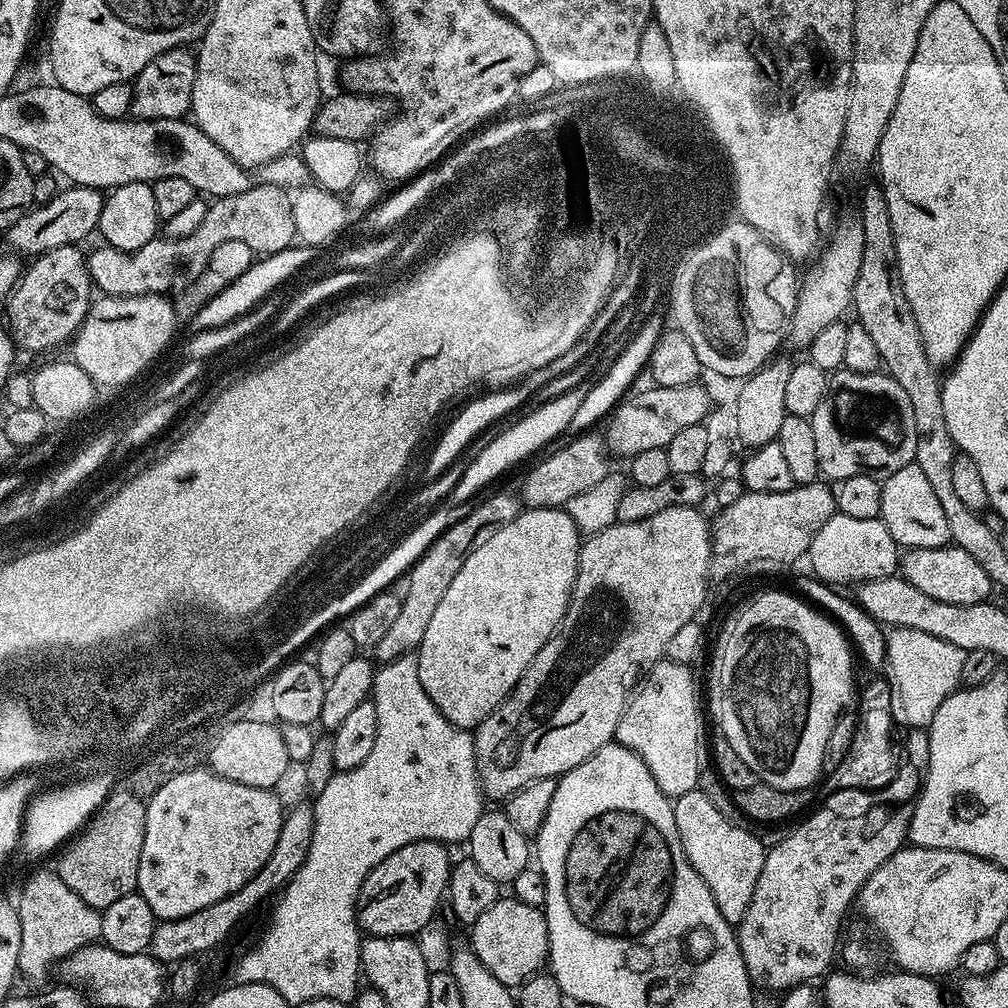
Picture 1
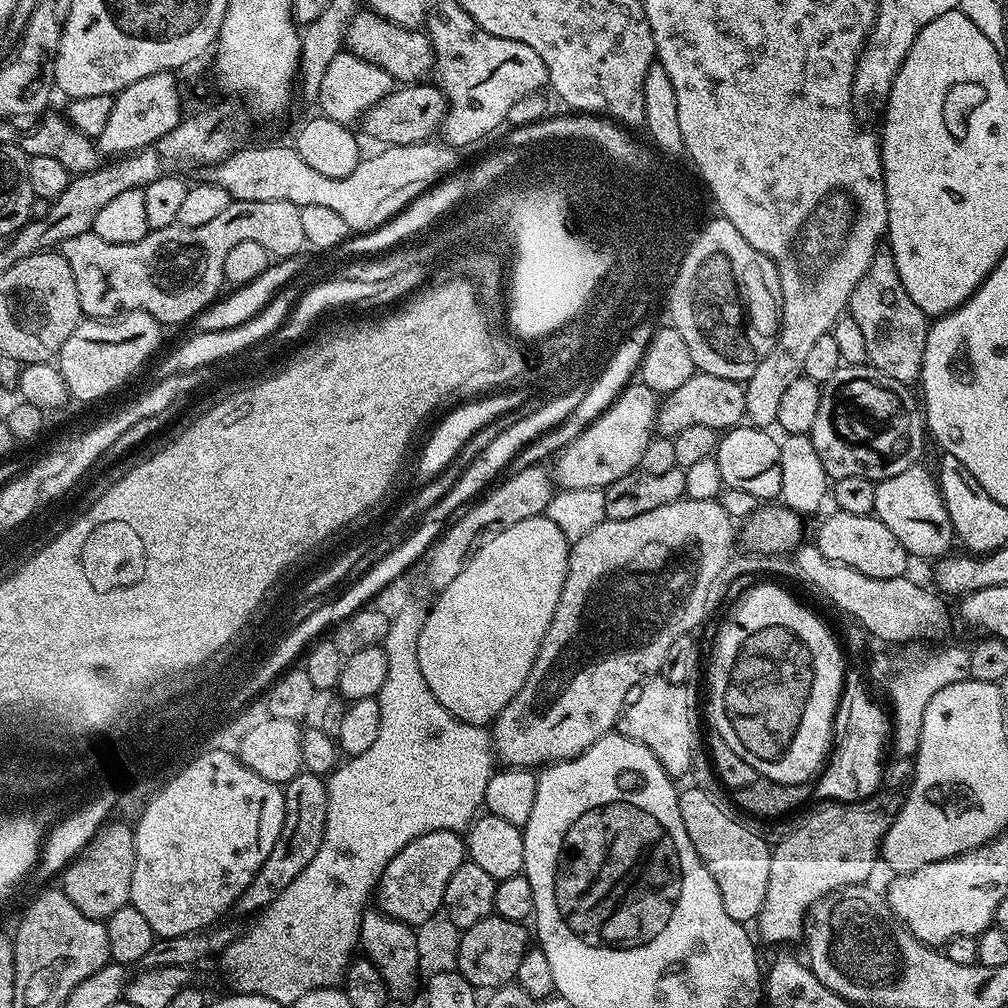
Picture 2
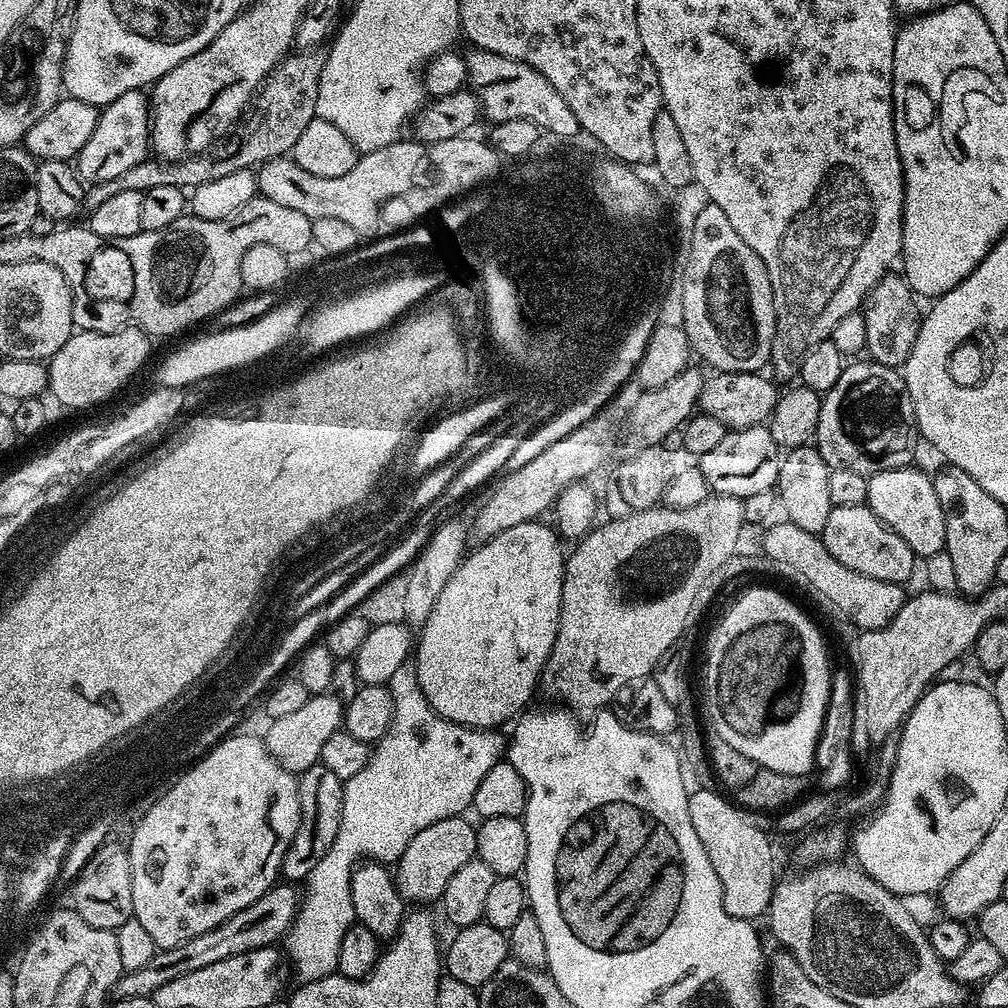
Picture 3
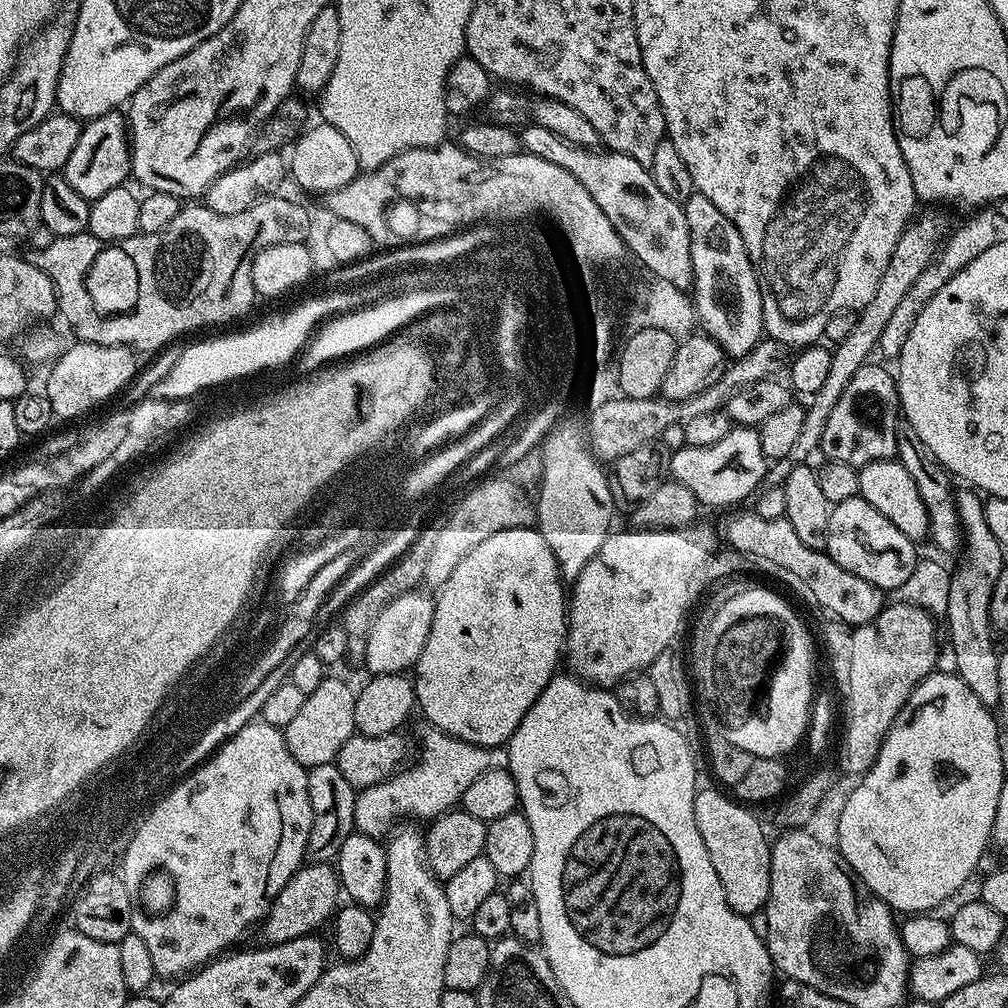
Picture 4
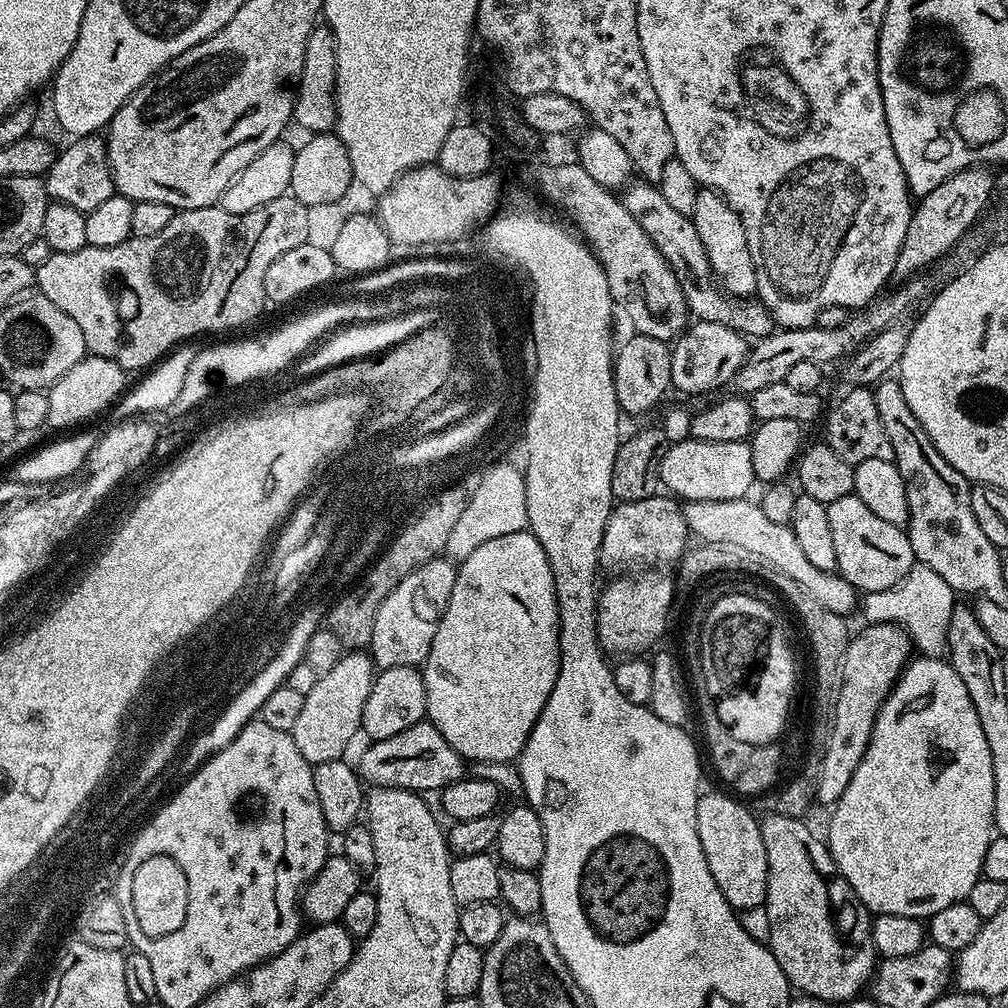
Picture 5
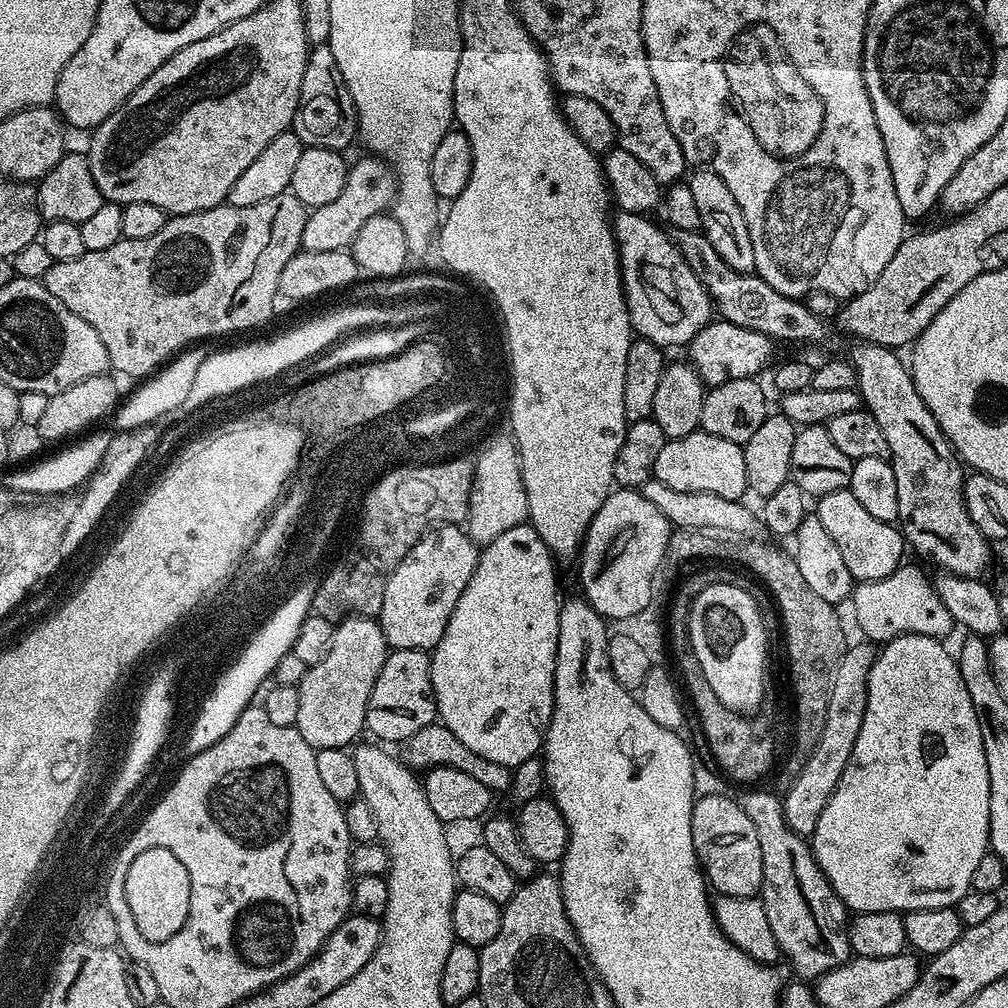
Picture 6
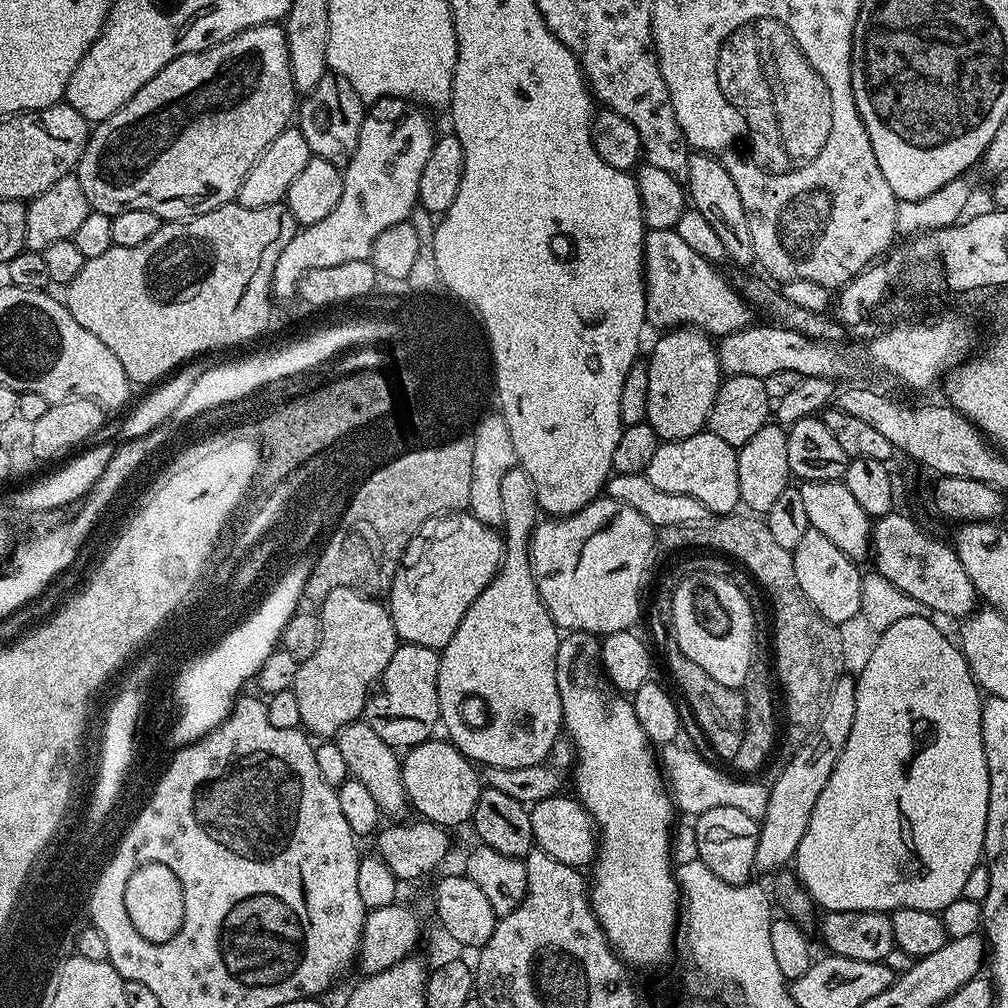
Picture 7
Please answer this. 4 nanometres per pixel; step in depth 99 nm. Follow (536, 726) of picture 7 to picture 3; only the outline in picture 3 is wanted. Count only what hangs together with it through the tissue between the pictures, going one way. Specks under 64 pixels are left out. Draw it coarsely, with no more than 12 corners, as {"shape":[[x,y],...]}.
{"shape":[[544,522],[469,551],[414,644],[430,706],[499,729],[558,634]]}

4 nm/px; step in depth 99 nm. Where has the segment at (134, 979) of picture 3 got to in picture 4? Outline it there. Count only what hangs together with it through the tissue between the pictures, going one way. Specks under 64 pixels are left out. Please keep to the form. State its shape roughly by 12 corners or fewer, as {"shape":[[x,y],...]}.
{"shape":[[305,863],[282,886],[259,929],[281,944],[335,917],[340,875]]}

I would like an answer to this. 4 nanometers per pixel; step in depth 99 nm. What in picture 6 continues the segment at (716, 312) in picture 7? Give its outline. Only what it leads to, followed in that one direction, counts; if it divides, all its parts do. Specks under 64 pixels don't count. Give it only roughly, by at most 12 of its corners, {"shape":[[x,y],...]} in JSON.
{"shape":[[639,212],[612,231],[633,333],[691,344],[714,303]]}

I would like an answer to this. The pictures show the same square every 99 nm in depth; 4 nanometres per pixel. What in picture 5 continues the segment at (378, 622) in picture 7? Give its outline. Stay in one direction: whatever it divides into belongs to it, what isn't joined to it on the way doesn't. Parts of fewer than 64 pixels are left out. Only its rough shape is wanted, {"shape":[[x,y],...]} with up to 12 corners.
{"shape":[[348,650],[304,693],[291,738],[315,766],[361,731],[374,661]]}

